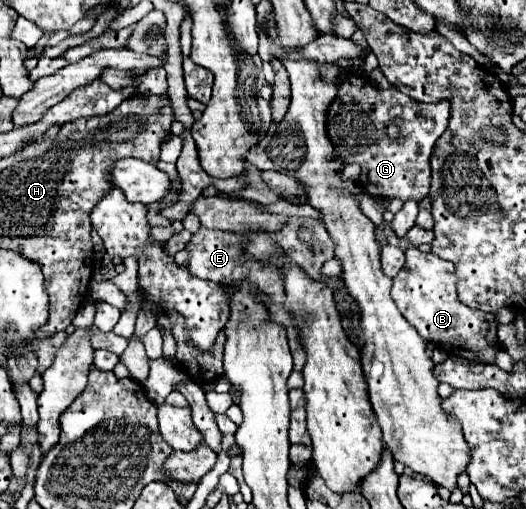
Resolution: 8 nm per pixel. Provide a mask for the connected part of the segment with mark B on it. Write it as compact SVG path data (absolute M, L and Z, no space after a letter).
M417 247L405 251L405 265L393 277L391 297L397 303L403 317L417 329L425 341L433 341L449 355L475 361L495 363L495 355L501 349L497 339L495 313L483 313L469 309L457 297L457 277L451 261L445 261L433 253L423 253Z

